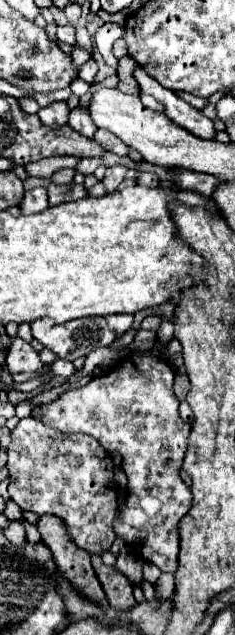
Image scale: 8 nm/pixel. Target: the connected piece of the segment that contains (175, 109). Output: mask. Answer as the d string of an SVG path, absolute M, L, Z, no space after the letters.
M140 66L134 70L132 76L136 78L136 82L144 94L152 94L158 102L164 104L164 114L170 116L170 120L174 120L174 124L186 128L190 134L194 134L198 138L206 138L206 140L214 138L214 132L216 132L214 124L200 110L190 106L176 92L162 88L152 76L142 72Z

